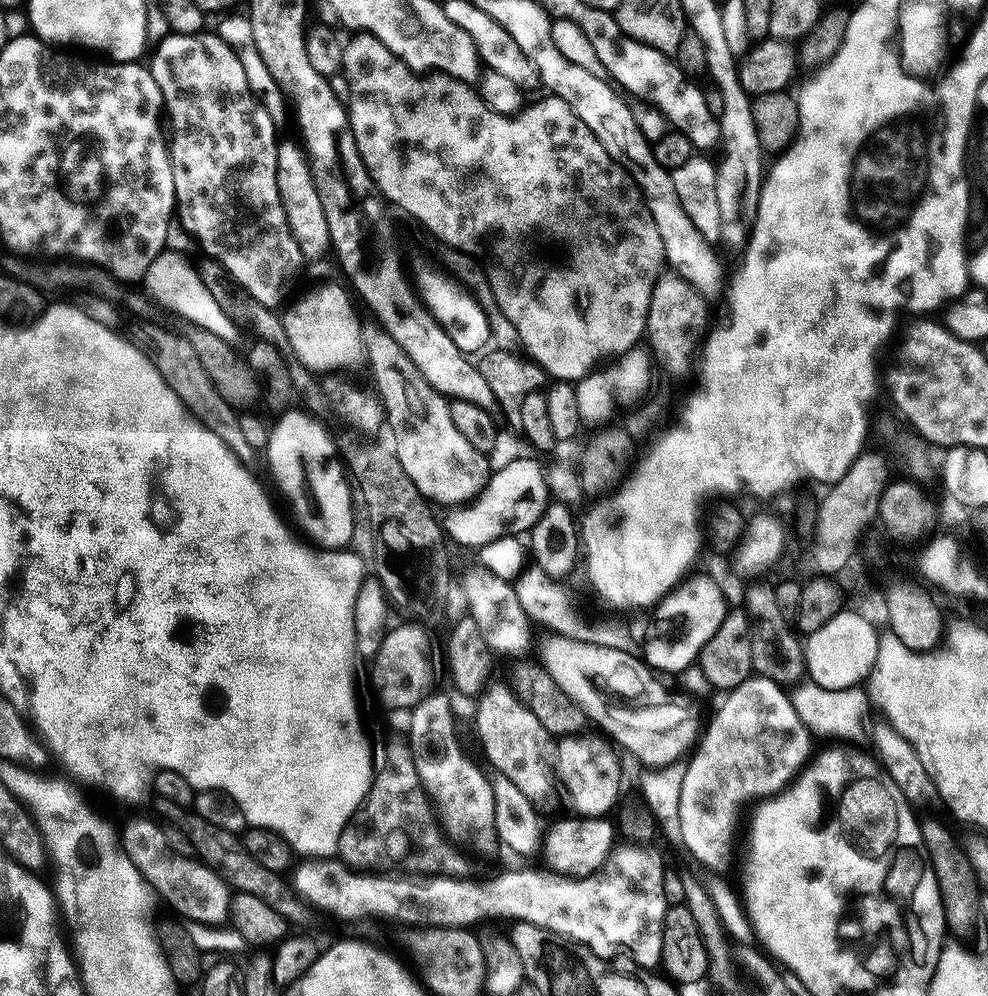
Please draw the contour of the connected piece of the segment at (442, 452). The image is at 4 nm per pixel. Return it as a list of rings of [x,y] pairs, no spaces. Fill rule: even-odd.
[[[458,426],[450,428],[450,434],[432,434],[432,444],[426,442],[426,448],[428,446],[430,450],[402,450],[402,456],[396,457],[414,486],[418,486],[420,493],[433,505],[463,506],[483,492],[490,477],[489,457],[474,450],[474,446],[470,446],[458,431]]]

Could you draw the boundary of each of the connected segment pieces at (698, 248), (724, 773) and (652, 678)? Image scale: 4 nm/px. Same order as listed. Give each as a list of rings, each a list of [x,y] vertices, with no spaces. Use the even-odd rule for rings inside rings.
[[[658,162],[654,164],[632,164],[629,175],[636,187],[639,188],[644,203],[650,210],[656,227],[658,227],[658,234],[662,237],[667,265],[675,272],[675,275],[680,276],[684,281],[690,282],[706,301],[710,304],[715,303],[721,292],[721,296],[724,292],[726,284],[725,269],[716,268],[716,265],[721,262],[714,262],[714,259],[716,259],[712,258],[714,254],[706,254],[706,248],[711,243],[702,244],[705,237],[690,221],[689,215],[682,208],[669,169],[659,166]]]
[[[753,675],[725,696],[728,697],[721,702],[708,729],[705,732],[703,729],[694,751],[687,757],[678,804],[681,843],[710,870],[724,870],[720,868],[731,862],[736,823],[744,804],[786,788],[814,752],[814,736],[795,712],[791,695],[781,685]]]
[[[547,633],[540,644],[540,663],[545,670],[555,679],[560,692],[569,696],[572,688],[576,688],[576,680],[588,680],[588,692],[602,692],[596,680],[608,680],[608,684],[616,684],[612,689],[619,699],[638,705],[639,707],[661,708],[673,703],[669,690],[658,680],[655,671],[643,659],[634,656],[629,649],[594,645],[578,639],[572,639],[558,633]]]

